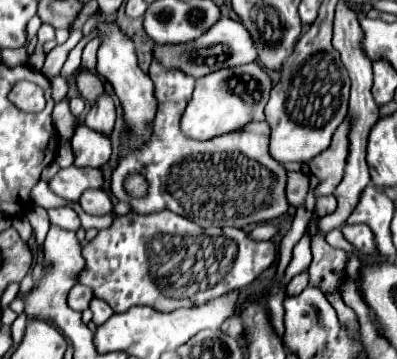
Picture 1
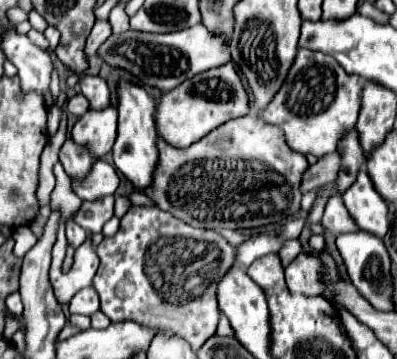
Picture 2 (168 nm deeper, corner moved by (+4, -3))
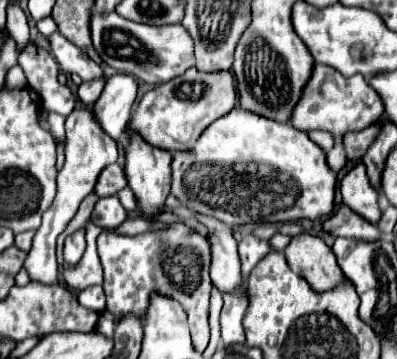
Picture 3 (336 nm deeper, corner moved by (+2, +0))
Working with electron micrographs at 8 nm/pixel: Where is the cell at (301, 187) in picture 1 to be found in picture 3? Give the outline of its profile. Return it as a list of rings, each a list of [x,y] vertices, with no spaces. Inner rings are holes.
[[[374,123],[362,131],[346,133],[344,135],[344,151],[346,151],[348,161],[360,161],[362,155],[366,153],[366,149],[370,147],[370,143],[374,141],[374,137],[378,135],[378,131],[380,131],[380,125]]]

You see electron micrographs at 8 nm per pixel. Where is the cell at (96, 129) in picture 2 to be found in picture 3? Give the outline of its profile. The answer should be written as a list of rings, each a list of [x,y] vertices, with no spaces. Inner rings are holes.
[[[116,73],[106,81],[102,95],[92,105],[98,125],[114,141],[118,141],[126,123],[132,117],[132,103],[136,99],[136,89],[138,89],[138,83],[134,77]]]

